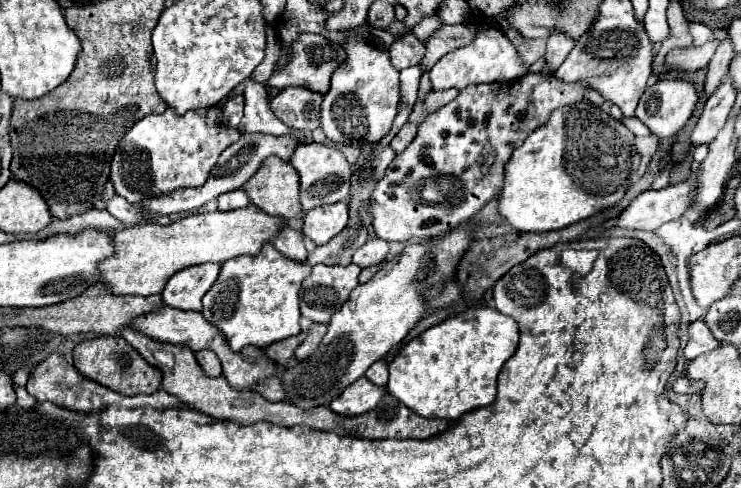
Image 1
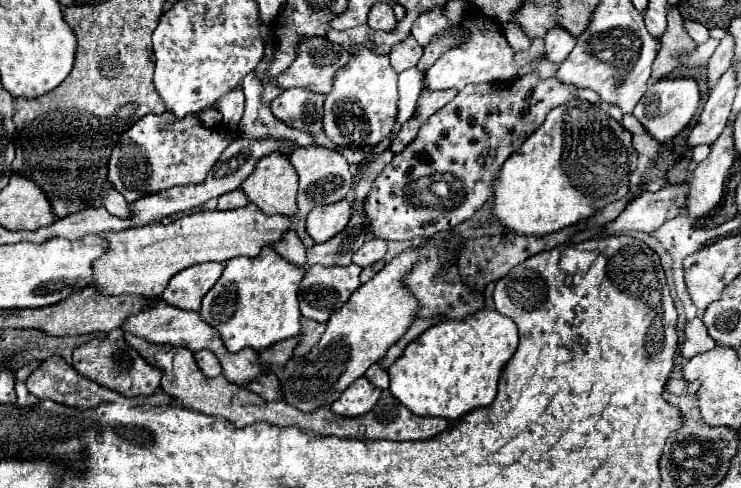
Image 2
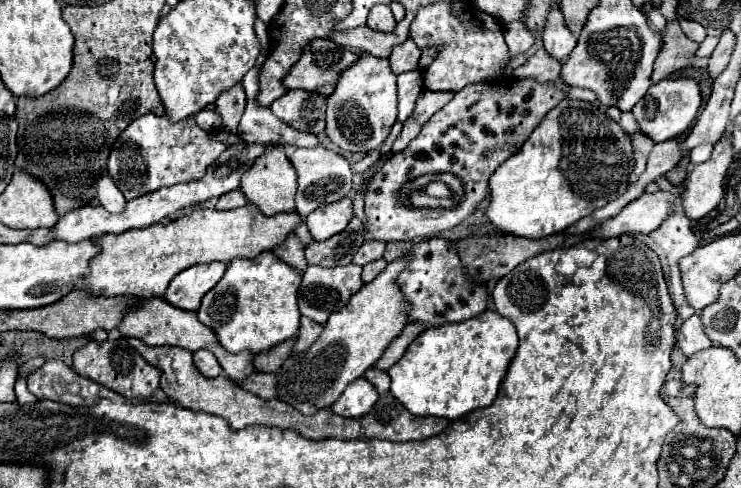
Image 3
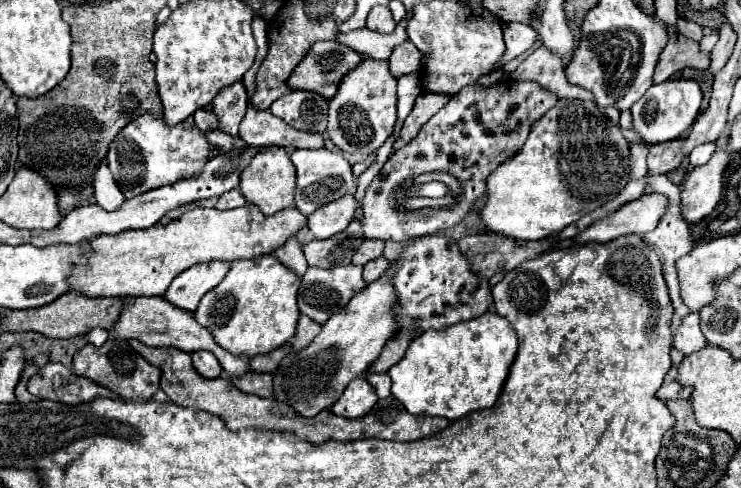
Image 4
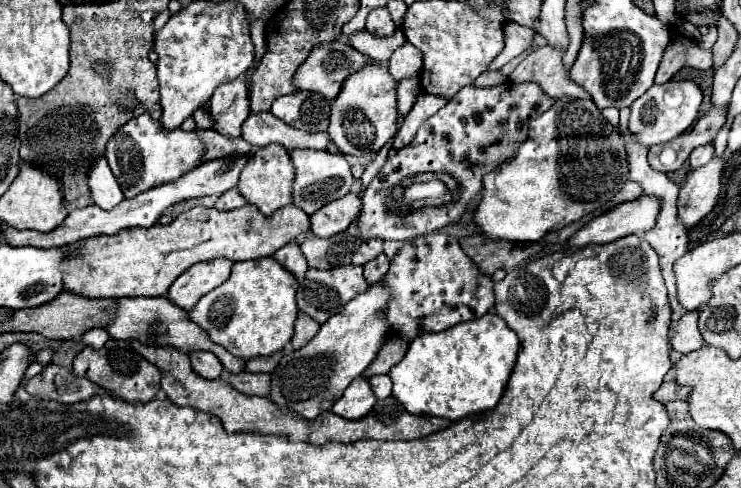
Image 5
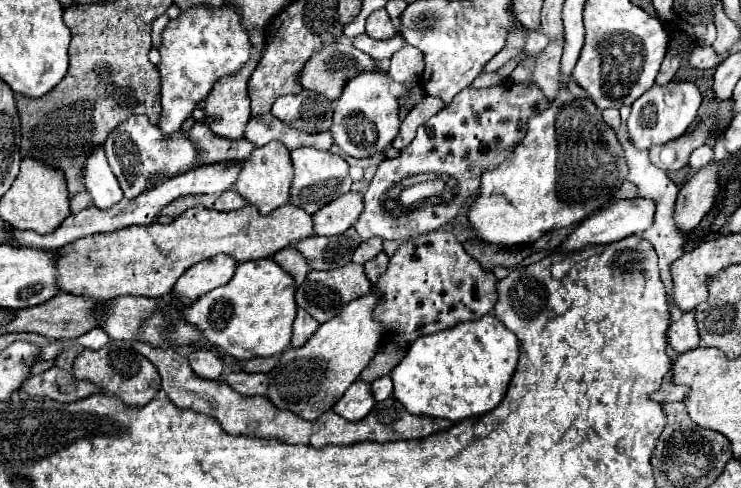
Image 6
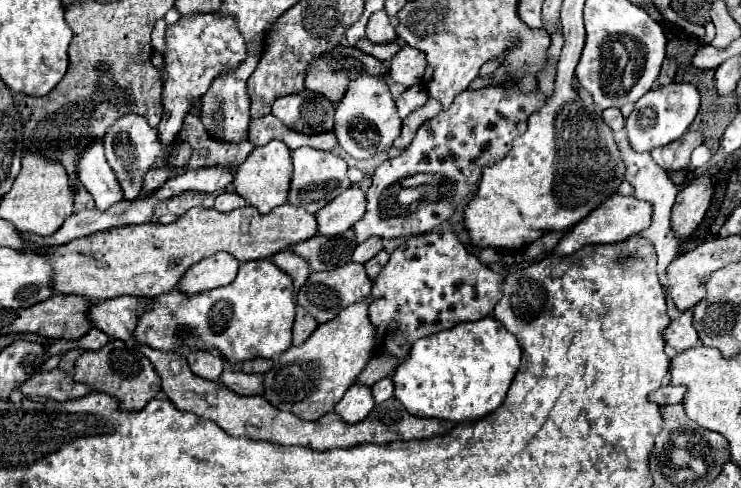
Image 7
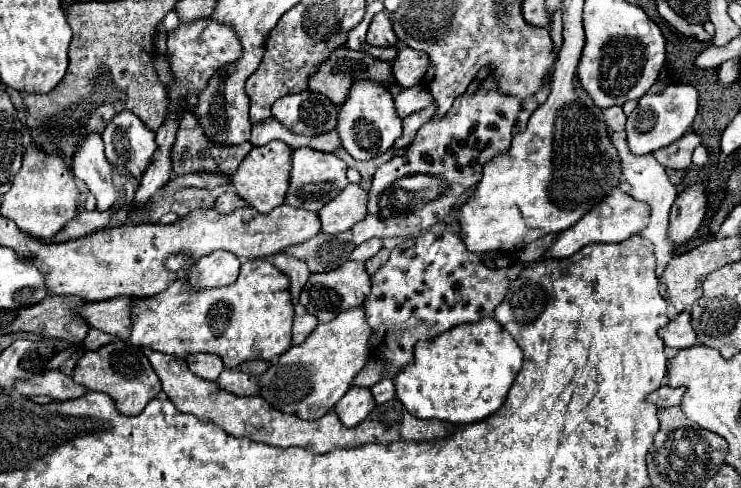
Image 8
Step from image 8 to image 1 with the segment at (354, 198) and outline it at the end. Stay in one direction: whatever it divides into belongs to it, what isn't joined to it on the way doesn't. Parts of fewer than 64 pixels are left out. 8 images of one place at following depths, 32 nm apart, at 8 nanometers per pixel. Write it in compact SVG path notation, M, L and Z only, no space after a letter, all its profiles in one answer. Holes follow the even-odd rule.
M338 202L332 206L320 206L304 214L302 234L310 238L316 246L328 244L348 222L348 204Z

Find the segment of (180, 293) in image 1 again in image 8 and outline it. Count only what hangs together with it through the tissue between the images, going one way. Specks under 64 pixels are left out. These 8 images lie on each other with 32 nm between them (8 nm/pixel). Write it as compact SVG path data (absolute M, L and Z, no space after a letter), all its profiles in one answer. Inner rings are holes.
M212 252L210 256L200 258L190 272L188 272L188 286L190 288L216 288L216 286L228 286L236 280L240 270L240 260L232 256L230 252Z

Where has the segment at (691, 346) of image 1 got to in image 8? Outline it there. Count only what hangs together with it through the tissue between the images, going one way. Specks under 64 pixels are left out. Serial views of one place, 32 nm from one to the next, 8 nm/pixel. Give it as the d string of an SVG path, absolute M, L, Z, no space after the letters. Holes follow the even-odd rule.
M680 312L658 334L660 334L660 338L664 340L666 346L676 348L676 350L690 348L690 346L694 346L698 342L696 332L694 332L694 328L690 324L690 312Z

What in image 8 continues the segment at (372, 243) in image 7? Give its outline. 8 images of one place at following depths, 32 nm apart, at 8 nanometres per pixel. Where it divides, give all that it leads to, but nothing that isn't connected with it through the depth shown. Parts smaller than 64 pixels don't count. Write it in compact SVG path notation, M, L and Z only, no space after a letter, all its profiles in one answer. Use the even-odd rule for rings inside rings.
M370 238L370 240L362 242L360 246L356 246L350 258L356 260L356 262L366 262L366 260L370 260L380 248L382 248L382 240L380 240L380 238Z

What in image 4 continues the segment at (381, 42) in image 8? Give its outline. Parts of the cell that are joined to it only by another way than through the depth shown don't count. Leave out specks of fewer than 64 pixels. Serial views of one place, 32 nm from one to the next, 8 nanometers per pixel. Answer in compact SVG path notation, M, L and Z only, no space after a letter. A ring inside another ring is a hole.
M374 6L368 14L368 22L366 26L374 32L380 32L380 34L390 34L394 28L396 28L396 22L392 18L392 12L388 6Z

